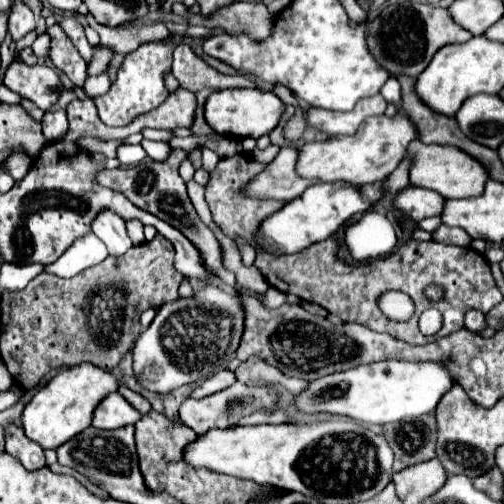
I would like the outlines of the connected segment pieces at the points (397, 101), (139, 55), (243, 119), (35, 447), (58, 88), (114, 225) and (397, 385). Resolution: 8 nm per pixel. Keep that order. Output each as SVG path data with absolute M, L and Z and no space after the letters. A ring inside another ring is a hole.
M389 78L389 80L383 84L381 94L383 94L383 98L385 98L389 104L395 104L397 110L401 108L401 88L399 88L399 82L397 82L397 80Z
M147 42L139 46L135 52L127 54L117 72L117 80L111 84L111 90L105 96L93 98L99 110L99 118L107 126L123 126L129 124L135 116L163 104L163 100L169 96L163 84L163 74L171 68L171 60L173 60L171 54L173 54L173 46L163 42Z
M233 88L233 90L213 92L205 102L203 118L221 136L261 138L279 124L283 110L285 104L273 92L261 92L257 88Z
M17 426L5 428L5 452L11 454L13 458L17 458L31 472L45 468L43 448L31 440L27 440L27 436L23 436L23 430Z
M15 60L9 64L3 82L9 90L33 100L41 110L49 110L53 104L57 104L61 92L65 90L51 66L29 66L23 60Z
M101 210L93 220L91 228L105 242L109 254L113 256L121 256L133 246L125 230L125 220L111 210Z
M383 360L347 372L337 372L313 380L295 396L295 408L301 414L341 414L363 424L391 424L403 418L423 416L435 410L435 404L451 388L453 378L445 364L439 362L405 362ZM329 388L339 388L339 394L331 394Z

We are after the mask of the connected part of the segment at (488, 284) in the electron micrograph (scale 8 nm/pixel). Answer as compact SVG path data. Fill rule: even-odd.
M325 240L309 246L303 252L297 254L267 254L261 252L257 246L257 260L255 266L261 270L265 280L275 286L281 292L291 292L299 296L305 302L315 302L329 310L329 314L339 316L343 322L359 322L367 324L369 328L377 332L389 332L393 336L399 336L401 340L407 340L409 344L427 344L435 342L451 332L457 332L463 328L463 312L465 308L477 308L481 312L489 312L495 304L503 300L503 294L499 292L489 262L483 254L475 252L473 248L461 248L451 244L439 244L439 242L419 242L419 240L407 240L397 252L383 256L371 264L357 264L349 266L335 258L335 248L327 248ZM427 284L443 284L445 298L441 302L429 302L423 296L423 288ZM385 290L401 290L409 294L415 302L415 316L407 322L393 322L385 320L381 310L377 308L377 296ZM427 308L437 308L443 316L443 326L435 336L425 336L419 330L419 316Z

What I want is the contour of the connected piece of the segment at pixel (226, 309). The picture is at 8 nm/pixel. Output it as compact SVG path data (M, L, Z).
M205 286L193 298L179 298L171 304L163 304L151 322L151 326L137 338L133 348L133 372L151 376L149 386L155 386L157 392L165 394L183 384L197 382L215 374L219 368L225 368L233 358L239 346L239 336L243 334L243 310L239 308L239 296L227 294L217 286Z

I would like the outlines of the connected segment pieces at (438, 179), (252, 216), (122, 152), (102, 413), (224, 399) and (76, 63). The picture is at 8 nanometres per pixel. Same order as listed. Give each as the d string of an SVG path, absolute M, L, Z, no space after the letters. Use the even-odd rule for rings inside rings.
M413 140L405 152L405 158L411 162L409 182L413 186L435 190L446 199L479 196L483 192L487 172L483 172L483 166L477 160L471 160L471 156L467 156L463 150L459 150L455 146L423 144L421 140Z
M237 154L233 158L223 158L217 168L211 172L211 180L207 184L207 192L205 192L205 198L207 198L207 204L211 208L211 214L213 214L213 220L219 224L219 228L229 236L229 238L235 238L235 236L243 236L245 240L249 240L253 246L253 232L255 228L259 228L261 220L279 210L283 204L277 204L277 200L247 200L247 196L239 194L239 186L245 184L245 180L251 180L251 176L255 176L255 172L259 172L263 168L263 164L257 164L257 162L251 162L245 154Z
M137 144L137 146L117 146L117 160L121 162L121 166L129 166L135 164L139 160L143 160L147 154L145 150Z
M111 392L95 408L91 426L99 430L115 430L127 424L135 424L139 418L141 414L119 392Z
M237 382L231 388L225 388L223 392L211 394L201 400L185 400L179 416L183 424L191 426L197 434L203 434L211 428L231 428L231 426L255 426L255 424L281 424L287 422L287 416L275 408L275 392L269 386L247 386Z
M53 24L51 28L47 28L47 34L53 36L53 40L51 40L53 64L59 70L63 70L75 86L83 86L87 80L87 66L89 64L77 52L77 48L73 46L73 42L69 40L69 36L63 32L63 28L59 24Z

